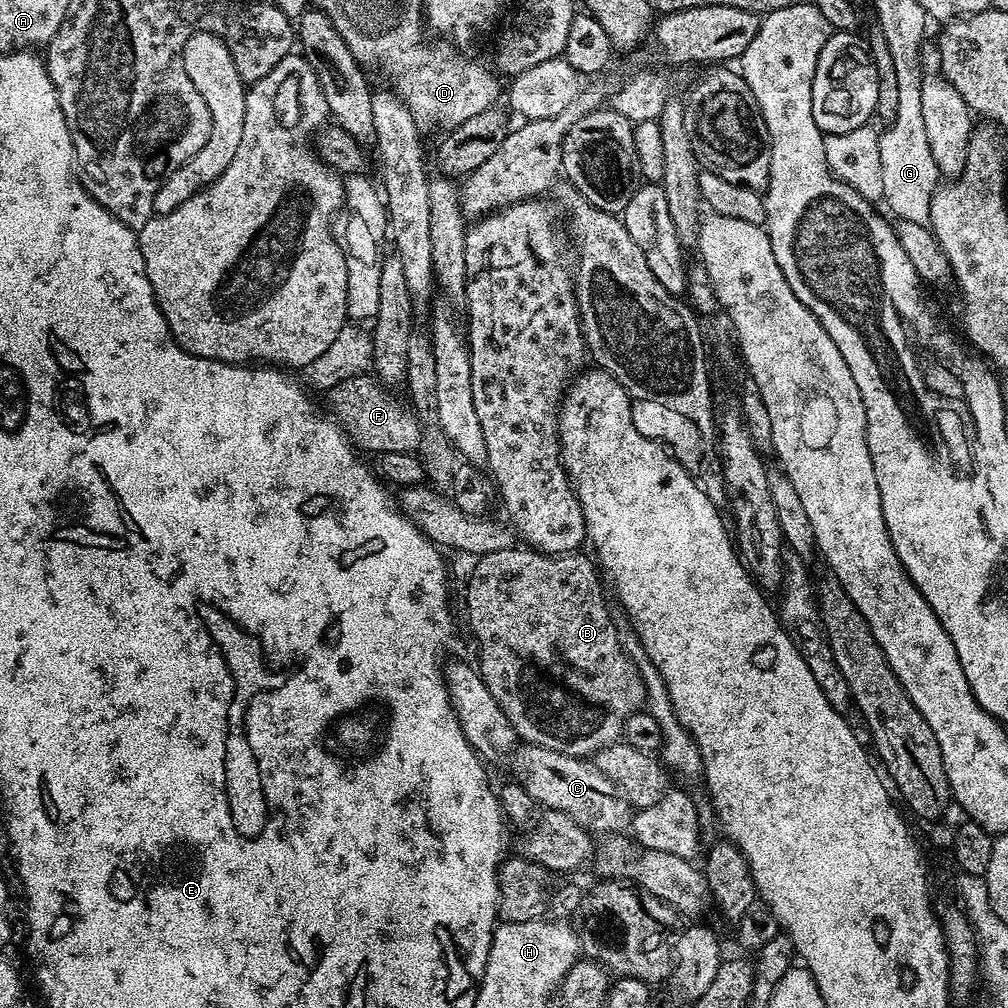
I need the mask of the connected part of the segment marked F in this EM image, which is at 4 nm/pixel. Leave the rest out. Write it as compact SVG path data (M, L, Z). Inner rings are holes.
M372 374L346 378L346 382L327 389L328 404L333 408L336 423L361 453L416 452L421 447L422 427L418 416L392 392L395 391Z

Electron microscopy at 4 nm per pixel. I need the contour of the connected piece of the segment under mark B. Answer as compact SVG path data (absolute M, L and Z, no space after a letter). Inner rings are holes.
M527 546L494 550L473 563L464 604L480 651L479 674L517 737L525 744L558 750L558 754L592 758L623 737L626 722L644 708L646 690L638 666L618 642L613 613L608 613L600 593L601 573L593 557L582 553L546 556Z

